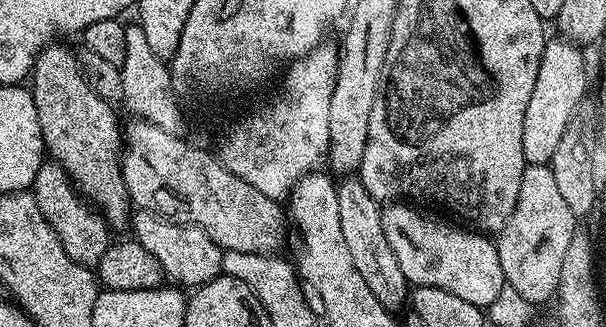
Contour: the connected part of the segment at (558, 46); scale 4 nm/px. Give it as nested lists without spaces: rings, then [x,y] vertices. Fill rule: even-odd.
[[[563,37],[545,41],[538,80],[534,80],[534,93],[526,104],[526,120],[522,124],[522,152],[529,166],[549,165],[562,134],[573,121],[572,109],[584,98],[588,86],[588,70],[584,67],[584,54],[577,43]]]

